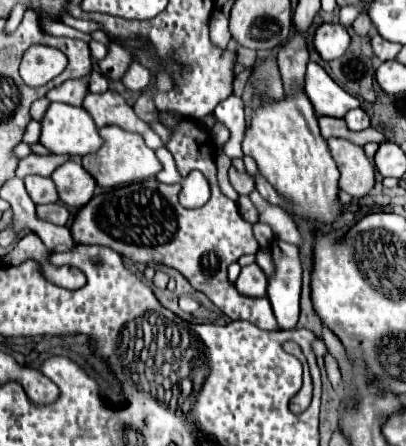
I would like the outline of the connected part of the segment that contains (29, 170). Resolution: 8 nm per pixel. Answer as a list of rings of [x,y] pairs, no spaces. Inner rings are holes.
[[[29,154],[25,158],[19,160],[17,166],[17,176],[25,178],[29,174],[39,174],[39,176],[51,176],[53,170],[57,166],[61,166],[63,162],[67,162],[69,156],[55,156],[55,154],[47,154],[47,156],[37,156],[37,154]]]

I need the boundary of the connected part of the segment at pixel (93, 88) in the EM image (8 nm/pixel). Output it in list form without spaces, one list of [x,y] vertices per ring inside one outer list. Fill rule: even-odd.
[[[91,72],[89,80],[87,80],[87,88],[89,88],[89,92],[107,92],[109,82],[101,72]]]

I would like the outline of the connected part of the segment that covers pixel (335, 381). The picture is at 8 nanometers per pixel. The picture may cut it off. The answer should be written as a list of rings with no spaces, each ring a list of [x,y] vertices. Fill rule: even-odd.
[[[327,350],[325,354],[325,370],[327,370],[327,376],[331,380],[333,386],[341,386],[341,372],[339,372],[339,366],[337,366],[337,360],[335,356]]]

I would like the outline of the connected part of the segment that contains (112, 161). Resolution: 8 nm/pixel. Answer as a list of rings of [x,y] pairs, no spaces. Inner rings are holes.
[[[105,126],[99,130],[99,136],[103,138],[103,146],[95,154],[87,154],[81,160],[83,168],[95,178],[97,186],[113,188],[113,186],[123,186],[131,182],[141,182],[141,180],[153,178],[161,170],[161,162],[157,160],[155,152],[145,146],[139,134],[127,132],[119,126]]]

